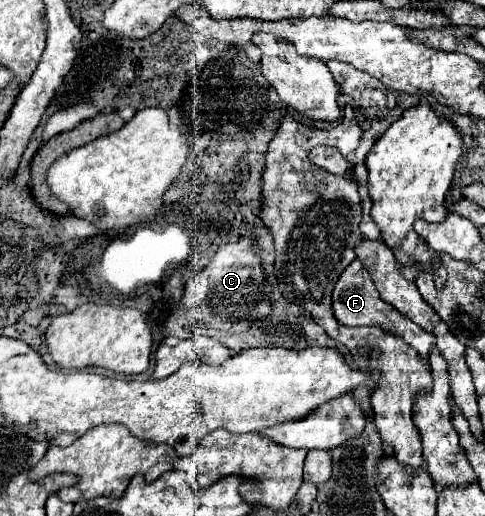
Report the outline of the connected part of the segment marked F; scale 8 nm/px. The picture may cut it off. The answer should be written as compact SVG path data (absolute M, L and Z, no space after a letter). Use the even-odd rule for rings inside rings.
M358 259L352 261L346 271L340 275L334 293L332 293L332 307L334 307L334 315L336 321L340 325L348 325L348 327L358 327L358 325L378 325L382 331L388 331L390 335L396 335L398 339L404 339L404 343L408 343L412 349L418 351L418 355L424 359L424 363L428 363L428 351L436 345L436 337L428 331L424 331L422 327L418 327L416 323L412 323L408 317L404 317L400 311L396 311L392 305L384 303L372 283L372 277L368 275L368 271L364 271L364 263L360 263Z

